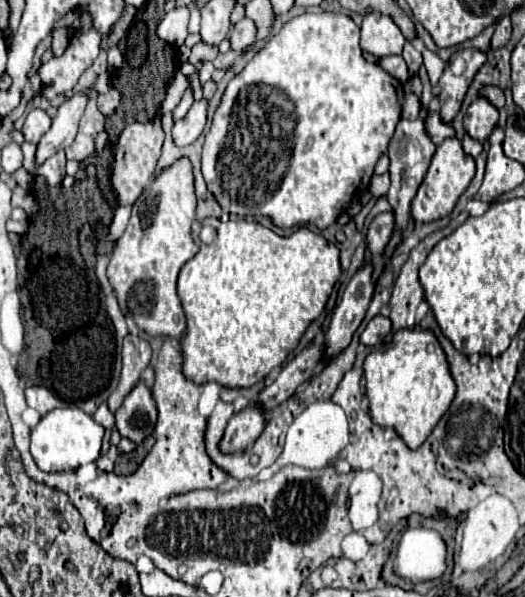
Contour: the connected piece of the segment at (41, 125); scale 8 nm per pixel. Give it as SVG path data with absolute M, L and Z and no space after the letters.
M31 109L21 131L25 135L25 141L39 143L39 139L49 131L49 127L51 127L51 117L41 109Z

